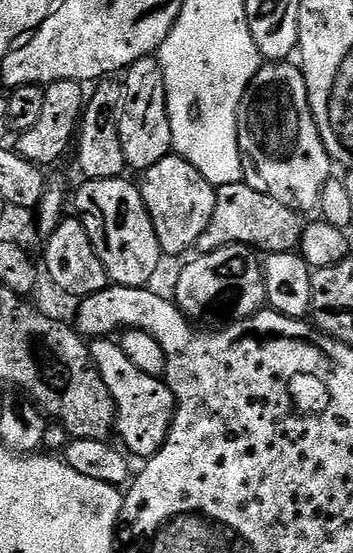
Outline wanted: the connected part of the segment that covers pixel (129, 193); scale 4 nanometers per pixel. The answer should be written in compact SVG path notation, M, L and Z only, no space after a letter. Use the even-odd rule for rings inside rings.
M127 178L117 180L83 180L79 193L73 196L73 208L77 211L77 218L85 226L101 262L105 262L108 277L114 283L130 288L141 288L152 283L155 271L159 268L159 260L164 259L161 246L157 242L157 230L153 230L153 222L147 213L143 201L143 193L138 183L130 184Z

